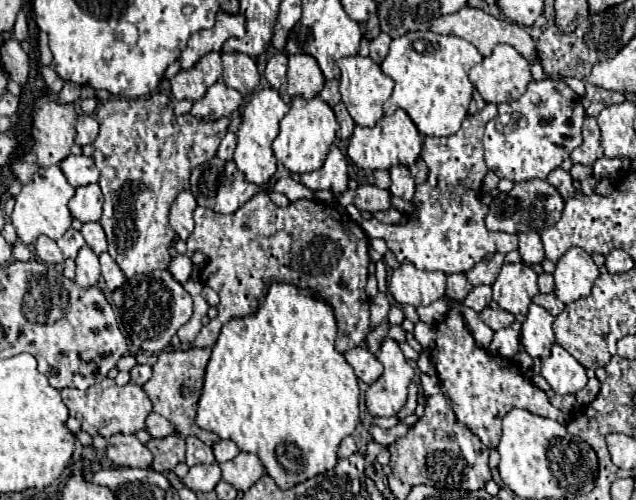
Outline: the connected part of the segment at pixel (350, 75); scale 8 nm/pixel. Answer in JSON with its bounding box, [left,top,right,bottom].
[336,57,394,125]

